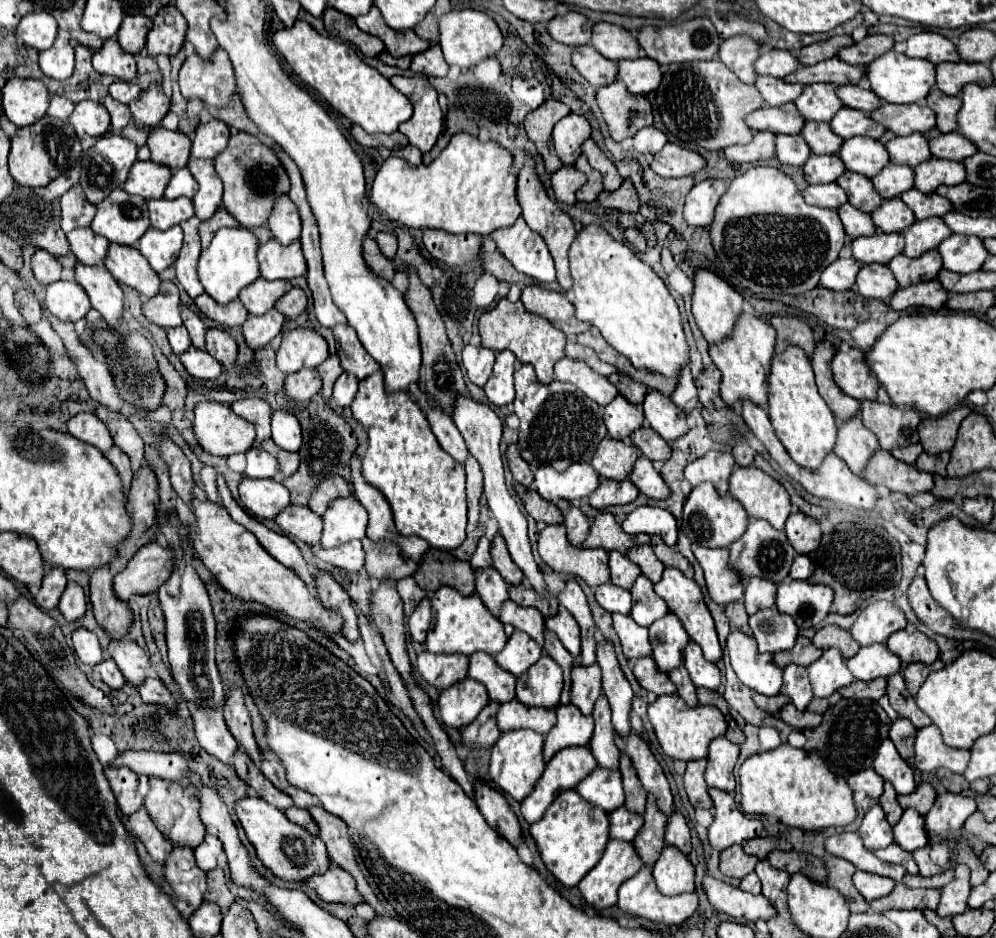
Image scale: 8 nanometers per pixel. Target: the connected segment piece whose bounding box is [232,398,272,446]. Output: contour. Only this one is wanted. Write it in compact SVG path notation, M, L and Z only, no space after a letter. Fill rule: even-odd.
M248 398L248 400L236 400L232 404L232 410L246 418L248 422L252 422L256 426L256 446L262 444L262 440L270 438L270 414L272 414L272 408L266 400L260 400L260 398Z

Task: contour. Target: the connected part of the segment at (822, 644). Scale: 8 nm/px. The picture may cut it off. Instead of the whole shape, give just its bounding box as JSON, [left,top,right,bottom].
[812,626,860,658]

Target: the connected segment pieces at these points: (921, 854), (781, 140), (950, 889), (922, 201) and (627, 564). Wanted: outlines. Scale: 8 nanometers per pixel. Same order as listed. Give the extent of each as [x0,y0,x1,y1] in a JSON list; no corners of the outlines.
[[912,846,936,876],[776,134,812,166],[938,864,970,916],[900,190,952,220],[610,552,642,590]]

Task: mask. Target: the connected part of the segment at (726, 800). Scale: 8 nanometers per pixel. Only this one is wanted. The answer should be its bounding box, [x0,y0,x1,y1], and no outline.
[708,788,764,850]

